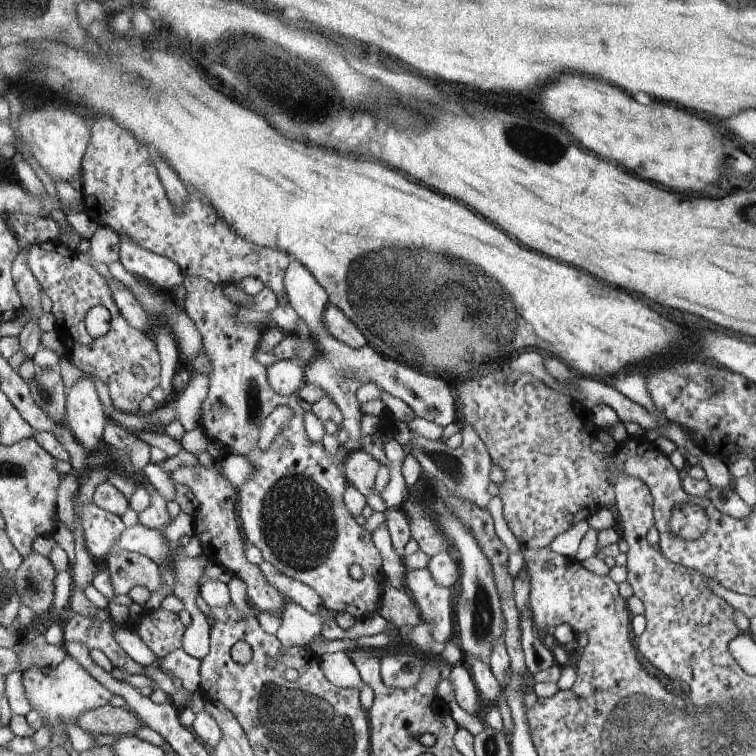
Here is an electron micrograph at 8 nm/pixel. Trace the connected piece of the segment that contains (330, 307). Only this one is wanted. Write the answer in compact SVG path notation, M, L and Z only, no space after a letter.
M333 303L327 304L324 321L327 330L333 333L335 338L347 343L349 346L361 348L367 344L368 338L356 322L353 322L341 308Z

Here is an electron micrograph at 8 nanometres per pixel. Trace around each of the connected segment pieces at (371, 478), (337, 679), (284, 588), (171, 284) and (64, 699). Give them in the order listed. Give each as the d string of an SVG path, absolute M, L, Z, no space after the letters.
M357 450L348 456L344 471L349 482L368 497L376 488L376 478L381 467L379 459L369 454L369 451Z
M347 652L327 653L321 656L320 665L327 678L338 687L361 690L365 683Z
M265 561L260 566L269 582L280 590L280 593L289 601L295 601L305 610L317 614L324 607L320 594L308 584L296 578L283 574L272 562Z
M123 236L121 261L127 270L145 278L151 284L159 286L166 293L170 293L184 284L186 276L182 266L170 258L151 252L142 245Z
M71 655L65 657L65 660L59 666L45 668L44 670L29 669L23 672L23 676L32 710L37 711L43 719L43 724L52 730L52 737L55 733L61 732L62 737L68 738L65 733L67 724L77 725L81 716L84 716L88 710L109 704L114 694Z

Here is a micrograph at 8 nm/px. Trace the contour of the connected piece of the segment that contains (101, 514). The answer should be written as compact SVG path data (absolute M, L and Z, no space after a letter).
M79 496L75 500L75 507L81 512L81 526L87 548L99 562L103 563L125 532L125 522L119 515L110 513L99 505L81 506Z

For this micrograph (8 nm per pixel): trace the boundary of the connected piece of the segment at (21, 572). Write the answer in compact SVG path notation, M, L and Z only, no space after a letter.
M33 554L11 577L11 586L22 600L22 604L35 612L35 616L47 612L55 598L55 580L58 575L51 560Z

